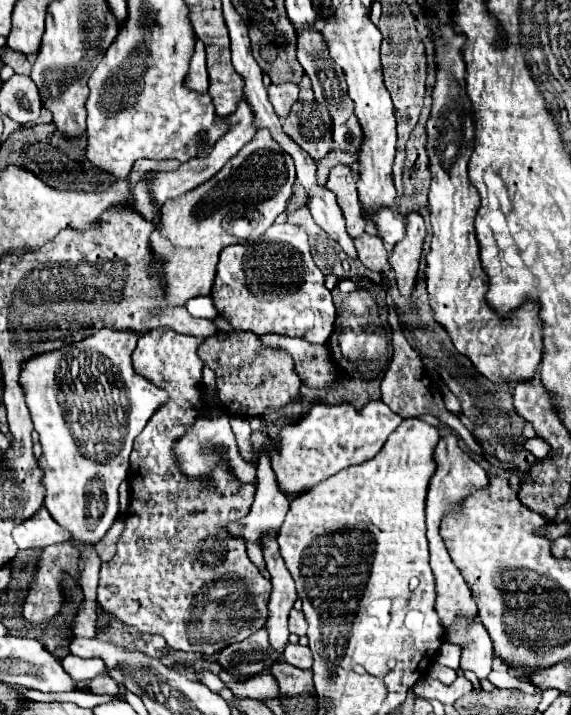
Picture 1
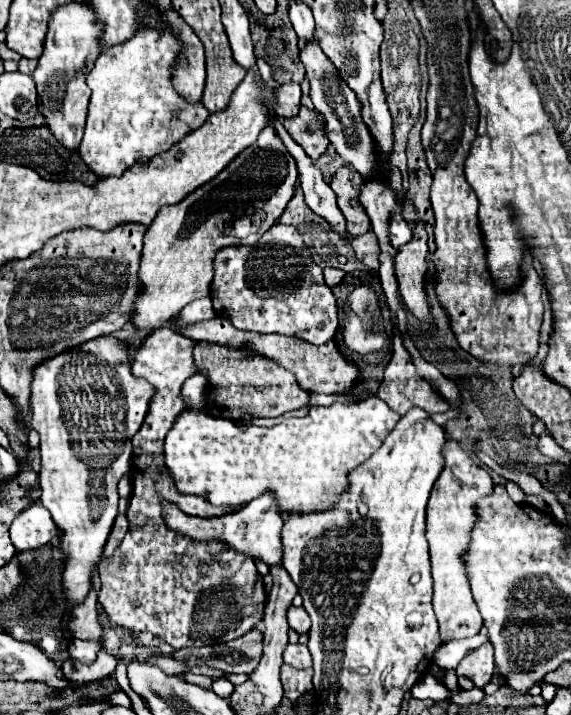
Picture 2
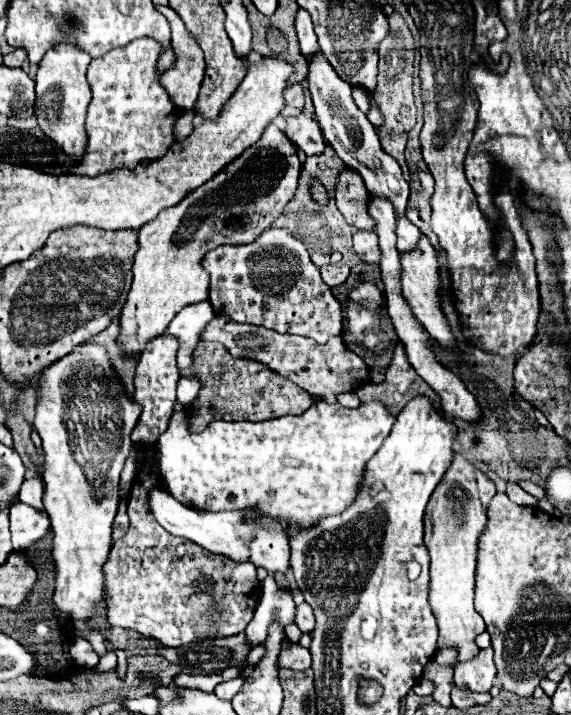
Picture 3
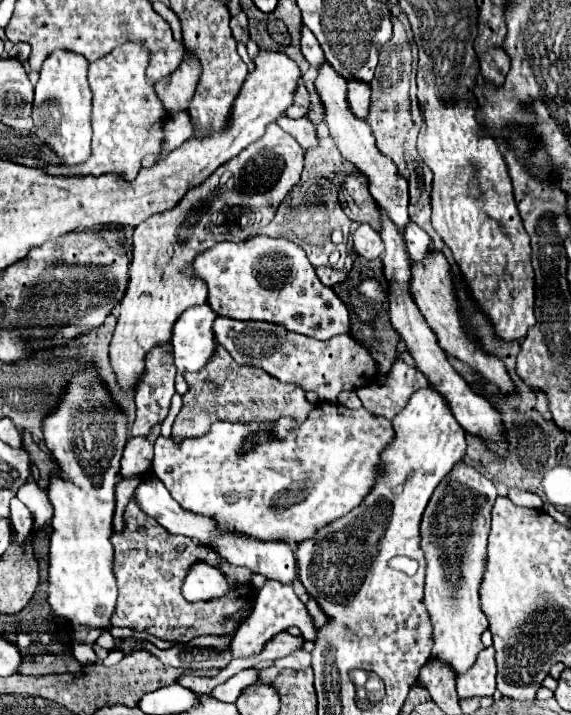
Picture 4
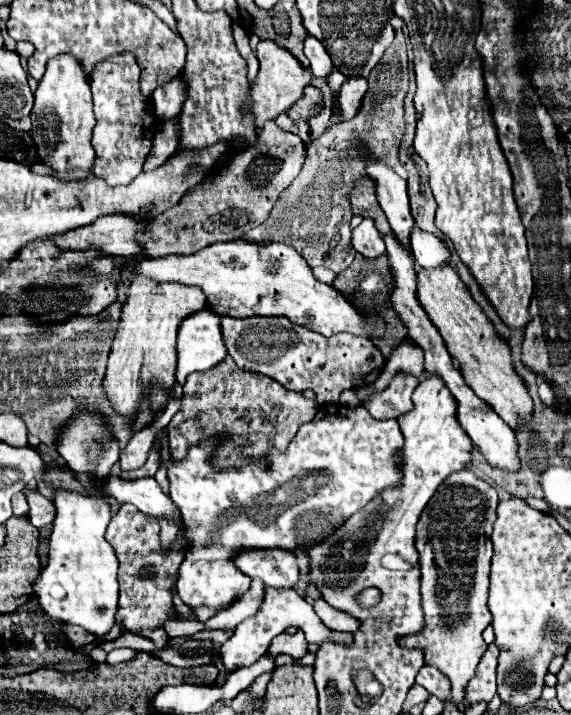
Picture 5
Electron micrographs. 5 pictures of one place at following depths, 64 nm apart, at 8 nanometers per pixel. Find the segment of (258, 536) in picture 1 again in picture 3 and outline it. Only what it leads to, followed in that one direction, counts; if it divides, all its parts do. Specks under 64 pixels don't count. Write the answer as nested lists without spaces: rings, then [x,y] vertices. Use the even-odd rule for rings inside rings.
[[[156,488],[150,492],[150,510],[156,516],[156,520],[174,536],[188,538],[196,542],[202,548],[208,548],[210,552],[230,556],[236,562],[252,562],[256,568],[264,566],[268,574],[276,572],[288,572],[290,570],[290,546],[288,536],[276,520],[248,520],[250,512],[196,512],[178,500],[174,500],[166,490]]]

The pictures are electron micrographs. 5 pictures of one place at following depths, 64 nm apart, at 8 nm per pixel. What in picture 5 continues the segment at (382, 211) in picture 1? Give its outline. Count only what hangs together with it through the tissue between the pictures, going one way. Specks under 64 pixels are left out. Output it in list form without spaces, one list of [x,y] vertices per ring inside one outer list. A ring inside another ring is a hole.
[[[412,228],[410,250],[416,264],[422,268],[438,268],[448,264],[450,260],[450,252],[446,250],[446,246],[436,236],[420,228]]]

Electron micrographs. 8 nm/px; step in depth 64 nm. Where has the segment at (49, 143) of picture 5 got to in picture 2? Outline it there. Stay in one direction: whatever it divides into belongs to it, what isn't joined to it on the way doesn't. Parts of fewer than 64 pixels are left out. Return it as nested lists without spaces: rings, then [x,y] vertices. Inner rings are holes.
[[[72,2],[54,8],[48,20],[44,52],[32,72],[38,88],[38,110],[46,116],[46,126],[52,130],[56,140],[70,150],[76,150],[84,136],[86,108],[90,100],[86,74],[102,52],[100,40],[96,40],[96,36],[100,36],[100,28],[96,28],[94,20],[96,16],[92,16],[92,8],[84,8],[84,4]]]

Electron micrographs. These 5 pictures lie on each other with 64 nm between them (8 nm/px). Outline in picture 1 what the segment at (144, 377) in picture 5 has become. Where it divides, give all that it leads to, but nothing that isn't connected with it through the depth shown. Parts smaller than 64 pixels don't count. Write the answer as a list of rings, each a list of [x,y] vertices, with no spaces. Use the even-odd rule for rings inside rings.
[[[262,128],[256,132],[252,142],[248,142],[238,152],[236,158],[232,158],[216,176],[212,176],[212,180],[198,186],[196,192],[188,192],[188,196],[180,196],[180,200],[164,202],[160,208],[162,224],[160,224],[160,228],[156,228],[152,232],[150,242],[152,242],[154,254],[162,260],[162,266],[164,266],[166,302],[176,306],[176,304],[186,304],[194,296],[208,296],[212,290],[212,284],[214,284],[216,264],[218,264],[218,256],[220,256],[222,248],[238,242],[236,236],[226,234],[228,224],[238,218],[246,218],[248,222],[260,226],[260,234],[262,234],[268,226],[274,224],[276,216],[286,210],[286,202],[292,194],[294,180],[296,180],[296,172],[294,172],[292,158],[276,144],[276,140],[272,140],[270,132]]]

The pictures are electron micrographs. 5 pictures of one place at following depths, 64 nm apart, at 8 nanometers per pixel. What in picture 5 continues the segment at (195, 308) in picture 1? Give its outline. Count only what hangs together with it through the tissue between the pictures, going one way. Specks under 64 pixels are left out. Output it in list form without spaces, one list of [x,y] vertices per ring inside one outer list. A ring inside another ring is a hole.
[[[210,308],[194,312],[180,324],[176,338],[176,382],[184,385],[186,376],[196,370],[208,370],[228,356],[220,334],[220,316]]]

